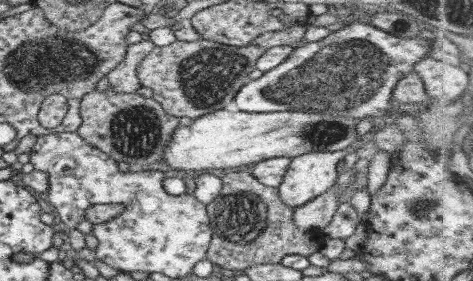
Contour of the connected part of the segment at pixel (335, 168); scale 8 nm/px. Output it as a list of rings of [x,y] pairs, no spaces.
[[[345,150],[305,153],[292,161],[279,185],[283,204],[297,208],[327,193],[337,182]]]

